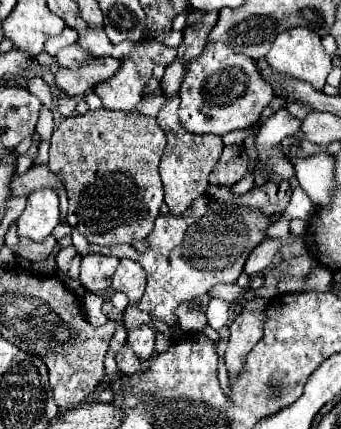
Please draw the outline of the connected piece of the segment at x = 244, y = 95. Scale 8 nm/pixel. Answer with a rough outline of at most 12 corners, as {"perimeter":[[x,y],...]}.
{"perimeter":[[207,44],[185,72],[191,134],[253,128],[273,98],[255,60]]}

